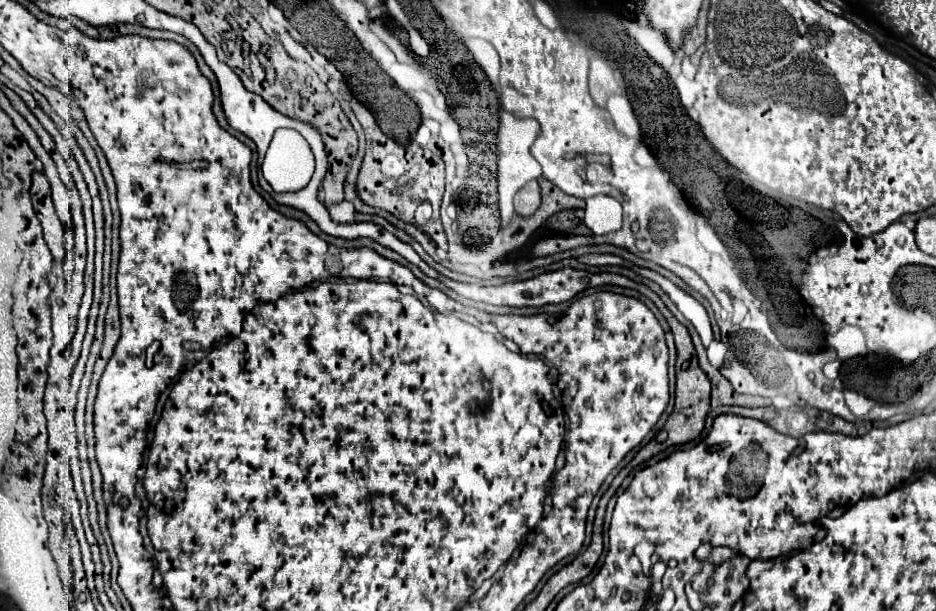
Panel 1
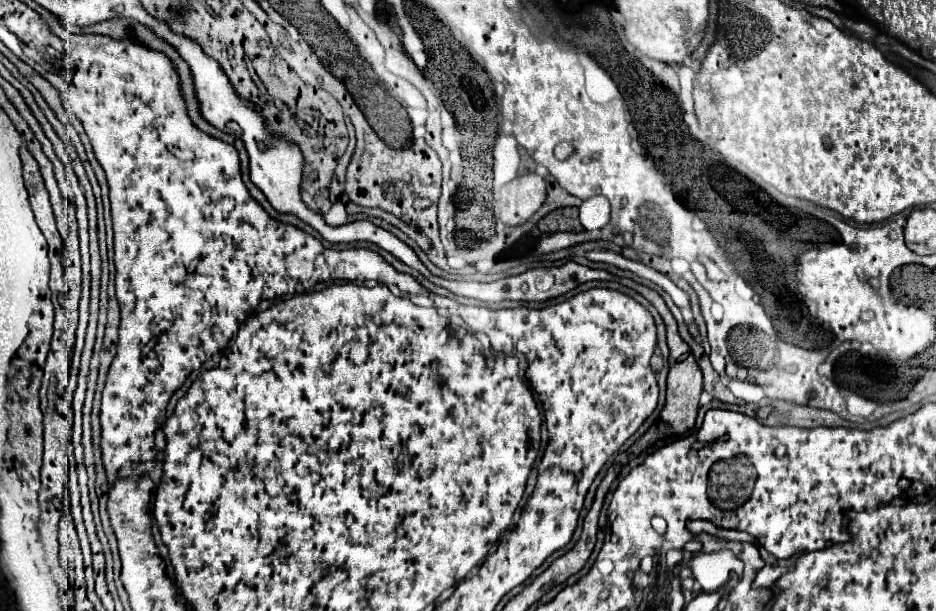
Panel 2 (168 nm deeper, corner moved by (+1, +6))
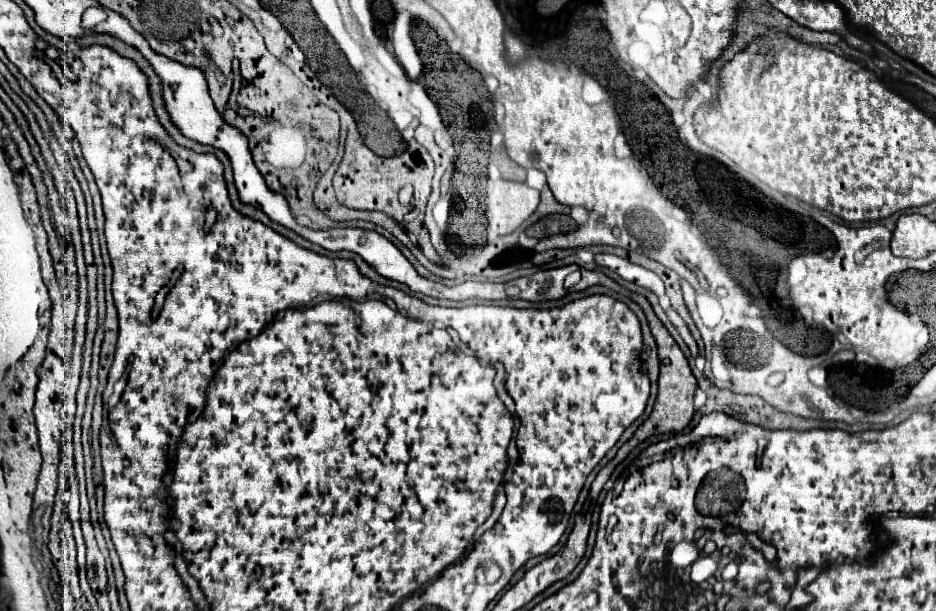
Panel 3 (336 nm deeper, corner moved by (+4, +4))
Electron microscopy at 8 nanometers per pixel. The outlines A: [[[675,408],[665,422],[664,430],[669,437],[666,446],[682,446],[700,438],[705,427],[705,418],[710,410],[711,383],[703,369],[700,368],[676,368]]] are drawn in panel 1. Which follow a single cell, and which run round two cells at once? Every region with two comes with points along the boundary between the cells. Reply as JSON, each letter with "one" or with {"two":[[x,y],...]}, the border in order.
{"A":"one"}

